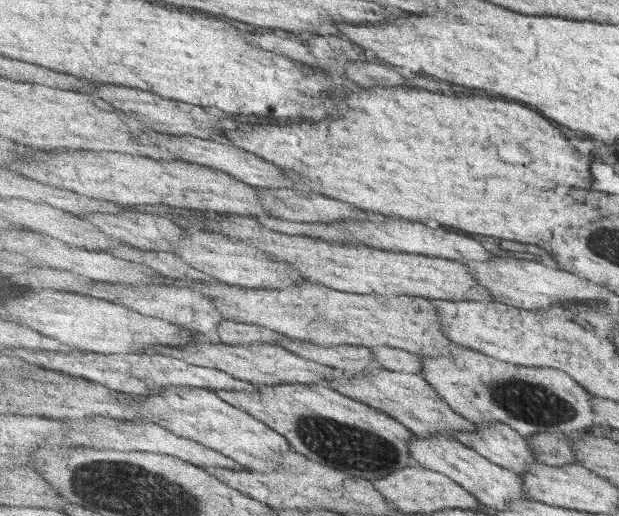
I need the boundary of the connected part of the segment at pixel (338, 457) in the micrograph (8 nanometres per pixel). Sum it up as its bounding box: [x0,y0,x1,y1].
[214,384,417,480]

